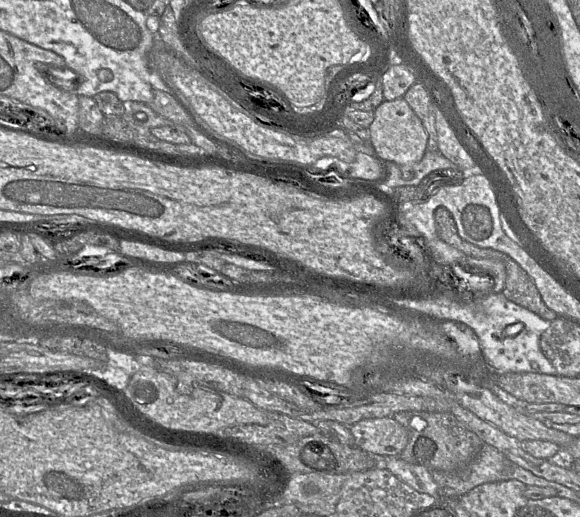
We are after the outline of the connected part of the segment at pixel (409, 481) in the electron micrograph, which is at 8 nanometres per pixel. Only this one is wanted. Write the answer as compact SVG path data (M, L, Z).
M400 456L376 459L376 467L384 467L402 482L420 493L426 493L438 501L438 486L428 468L403 460Z

